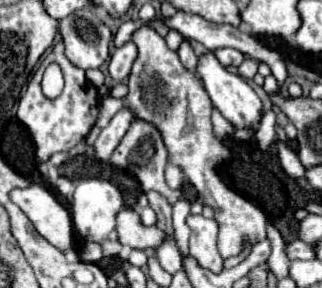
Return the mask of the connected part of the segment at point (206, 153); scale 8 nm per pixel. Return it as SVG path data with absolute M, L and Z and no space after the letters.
M140 26L132 34L132 42L138 48L138 56L128 76L128 94L120 100L101 100L95 125L103 129L122 108L128 108L134 118L150 122L158 128L168 150L168 160L182 168L184 176L198 190L202 202L216 210L218 250L224 260L232 258L240 252L244 238L258 242L258 238L266 236L266 214L252 200L232 190L220 174L222 164L230 158L230 150L212 132L212 102L198 72L182 66L178 54L168 48L166 40L152 26Z

